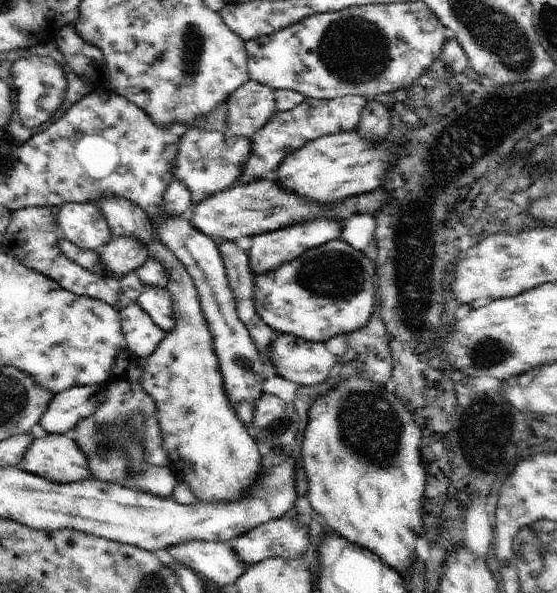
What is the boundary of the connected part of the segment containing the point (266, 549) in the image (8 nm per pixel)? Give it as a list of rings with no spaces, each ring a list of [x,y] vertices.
[[[283,517],[259,525],[255,529],[251,529],[246,535],[232,538],[228,542],[228,545],[237,553],[241,561],[247,565],[253,565],[273,557],[287,560],[303,557],[309,547],[309,543],[311,543],[309,529],[299,525],[295,518],[288,519],[287,517]]]

